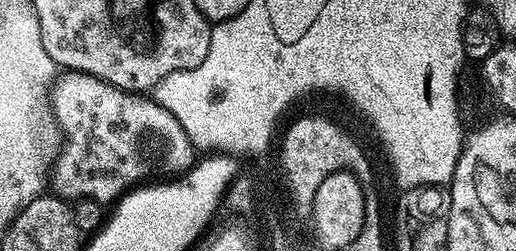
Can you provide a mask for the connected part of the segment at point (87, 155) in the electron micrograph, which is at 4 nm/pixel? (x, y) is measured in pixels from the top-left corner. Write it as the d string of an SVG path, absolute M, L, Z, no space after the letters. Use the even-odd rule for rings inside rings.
M70 71L56 76L50 88L51 96L56 124L64 131L64 145L56 156L52 176L50 172L51 191L60 199L69 202L97 200L108 206L145 182L176 178L193 167L194 149L186 130L182 130L182 122L178 122L178 118L157 104L155 99L144 94L124 92L118 86L85 72Z

